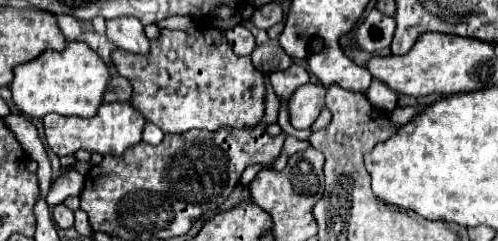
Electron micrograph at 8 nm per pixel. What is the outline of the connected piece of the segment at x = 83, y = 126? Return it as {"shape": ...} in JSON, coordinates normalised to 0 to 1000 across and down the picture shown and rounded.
{"shape":[[[229,423],[229,432],[205,432],[185,490],[157,490],[157,481],[116,481],[96,473],[88,481],[88,564],[96,606],[116,639],[149,639],[153,622],[169,614],[177,631],[201,631],[201,639],[233,639],[245,647],[245,631],[285,581],[285,531],[289,490],[277,456],[269,456],[257,423]]]}

